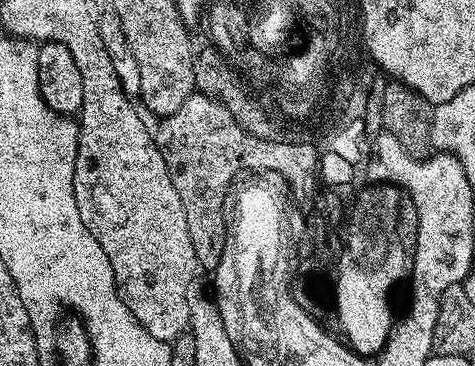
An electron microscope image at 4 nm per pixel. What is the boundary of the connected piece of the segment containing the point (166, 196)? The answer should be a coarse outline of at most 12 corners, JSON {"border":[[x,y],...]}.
{"border":[[102,40],[79,64],[72,201],[148,329],[176,338],[190,224]]}

